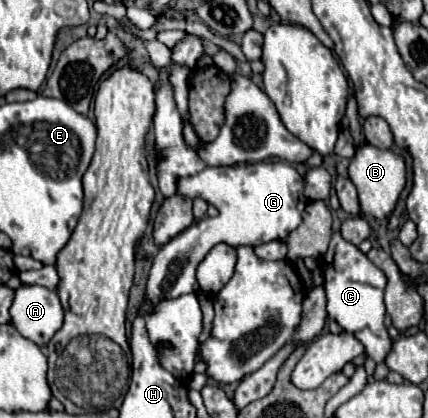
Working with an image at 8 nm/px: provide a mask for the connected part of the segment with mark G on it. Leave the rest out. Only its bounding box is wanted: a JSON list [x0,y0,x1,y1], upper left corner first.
[144,162,308,304]

